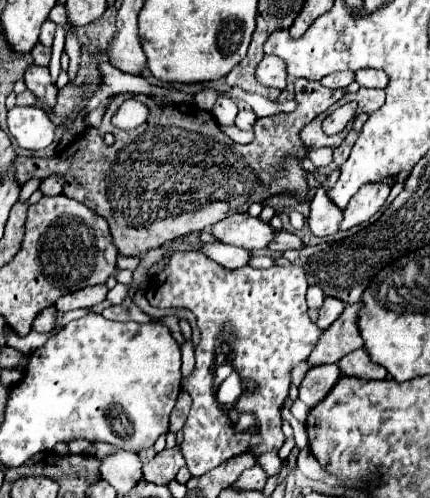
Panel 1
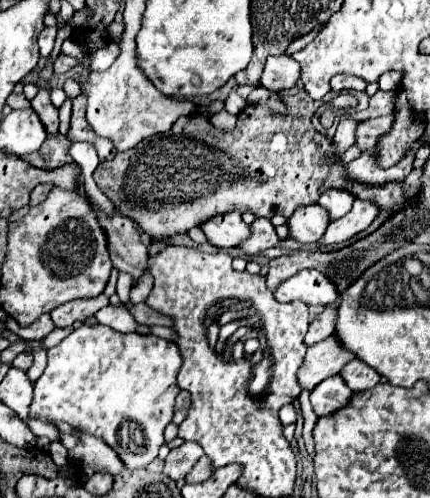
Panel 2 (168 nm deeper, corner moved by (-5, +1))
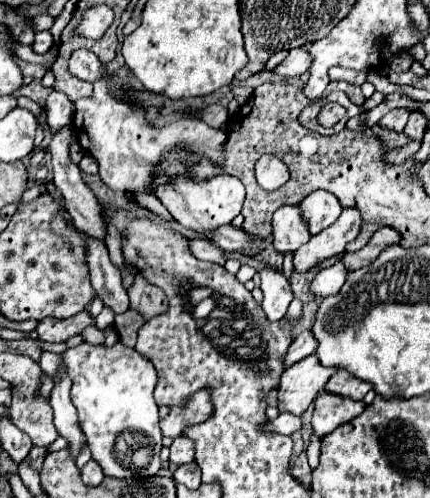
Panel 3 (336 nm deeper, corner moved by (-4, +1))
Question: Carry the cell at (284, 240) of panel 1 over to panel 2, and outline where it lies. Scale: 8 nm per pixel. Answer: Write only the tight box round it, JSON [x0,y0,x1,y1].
[238,219,278,255]

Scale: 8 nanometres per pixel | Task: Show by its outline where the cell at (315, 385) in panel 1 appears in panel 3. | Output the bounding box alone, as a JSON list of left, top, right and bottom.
[311,391,365,437]

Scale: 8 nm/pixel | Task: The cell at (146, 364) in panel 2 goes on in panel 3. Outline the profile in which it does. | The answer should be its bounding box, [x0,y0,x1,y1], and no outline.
[61,341,161,477]

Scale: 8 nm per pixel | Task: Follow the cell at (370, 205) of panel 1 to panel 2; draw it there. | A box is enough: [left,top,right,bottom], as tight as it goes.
[318,201,378,245]

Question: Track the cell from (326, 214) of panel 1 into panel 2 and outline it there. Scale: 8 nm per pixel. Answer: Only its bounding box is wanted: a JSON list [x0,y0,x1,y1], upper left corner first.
[286,205,330,245]

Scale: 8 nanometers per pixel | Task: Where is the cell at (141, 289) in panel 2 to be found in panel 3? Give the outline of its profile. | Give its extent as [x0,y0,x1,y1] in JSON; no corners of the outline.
[89,239,129,313]

